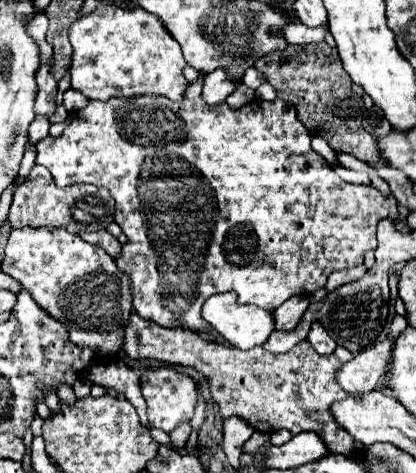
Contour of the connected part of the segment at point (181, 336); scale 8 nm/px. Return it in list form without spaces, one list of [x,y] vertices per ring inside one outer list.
[[[133,313],[129,317],[129,327],[125,327],[125,351],[133,359],[145,359],[147,357],[147,359],[159,359],[159,361],[171,363],[171,365],[173,363],[191,365],[197,371],[201,371],[203,375],[207,375],[211,395],[219,403],[223,419],[237,415],[237,417],[245,419],[253,429],[267,431],[267,433],[273,433],[273,431],[283,429],[283,427],[289,429],[293,435],[301,433],[301,431],[315,431],[325,441],[325,445],[331,453],[343,453],[347,457],[351,457],[351,453],[355,449],[363,449],[361,445],[355,445],[355,439],[347,431],[343,431],[329,413],[329,407],[333,401],[349,397],[349,393],[345,393],[335,381],[337,365],[341,365],[339,359],[335,355],[315,353],[315,349],[311,349],[309,341],[301,341],[291,351],[277,353],[277,355],[265,351],[259,345],[253,349],[247,349],[247,351],[239,351],[235,347],[207,341],[195,331],[181,329],[181,327],[175,327],[175,329],[173,327],[161,327],[155,321],[147,321],[147,319],[139,317],[137,313]]]

